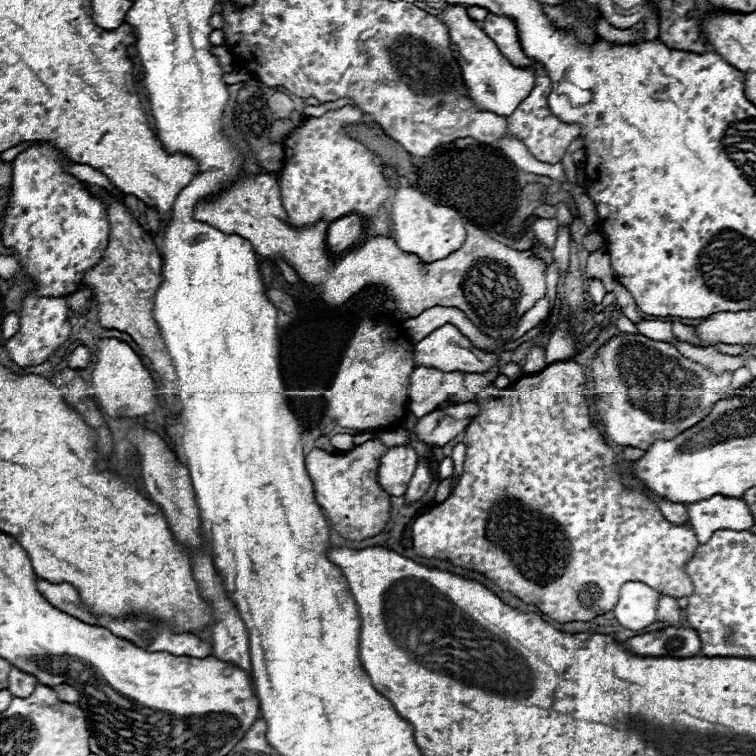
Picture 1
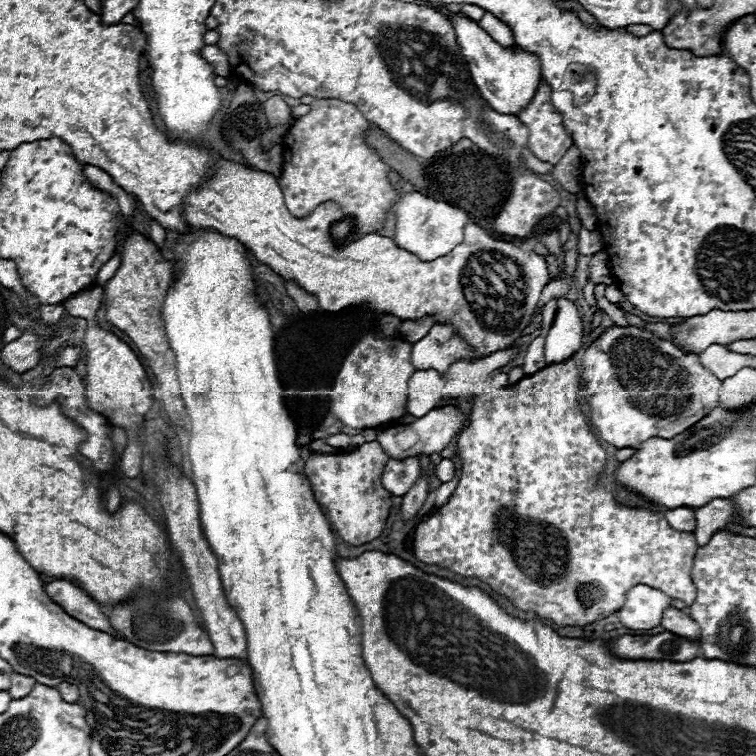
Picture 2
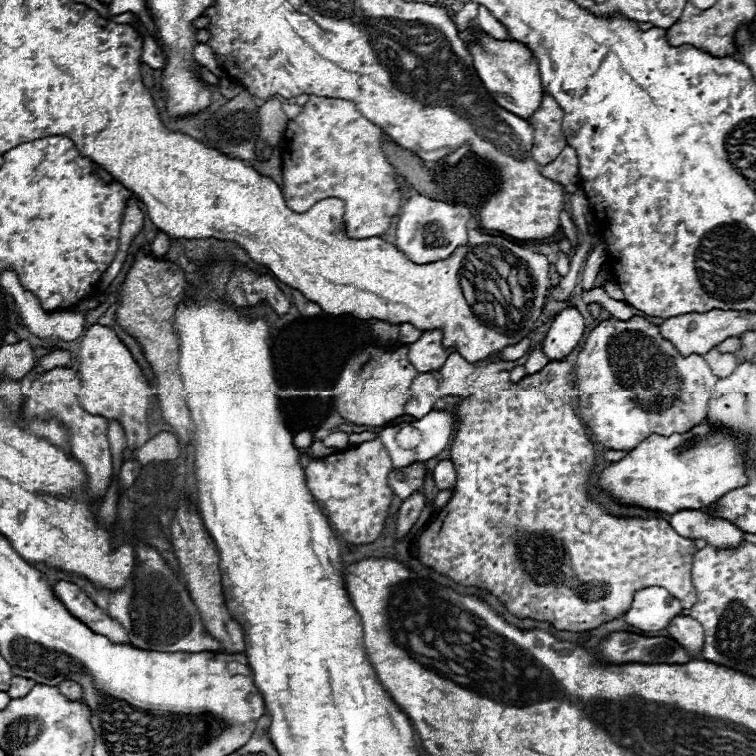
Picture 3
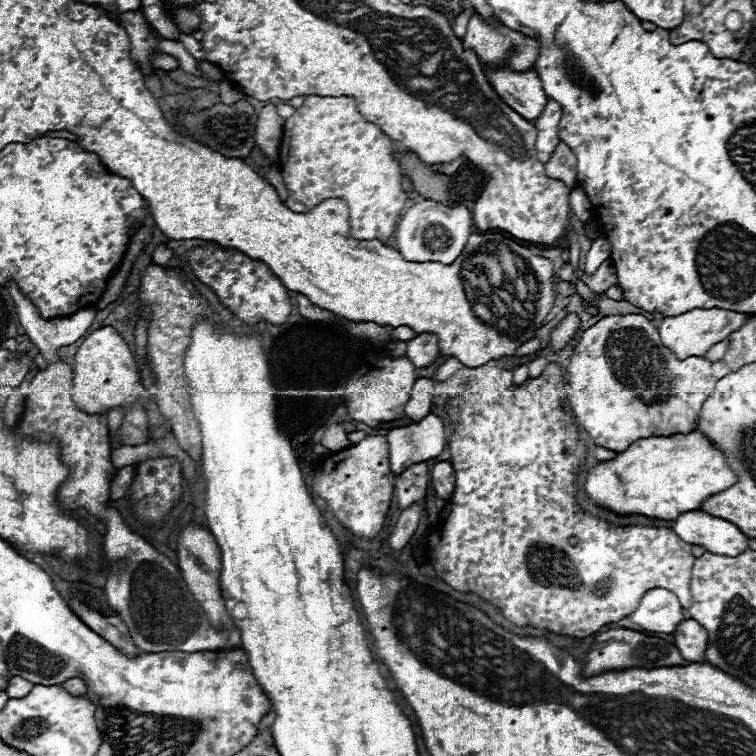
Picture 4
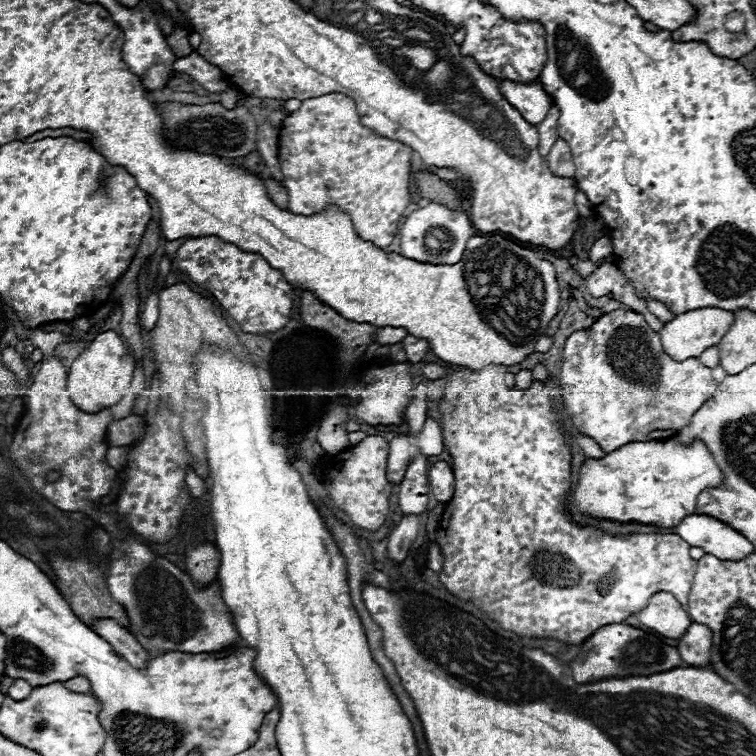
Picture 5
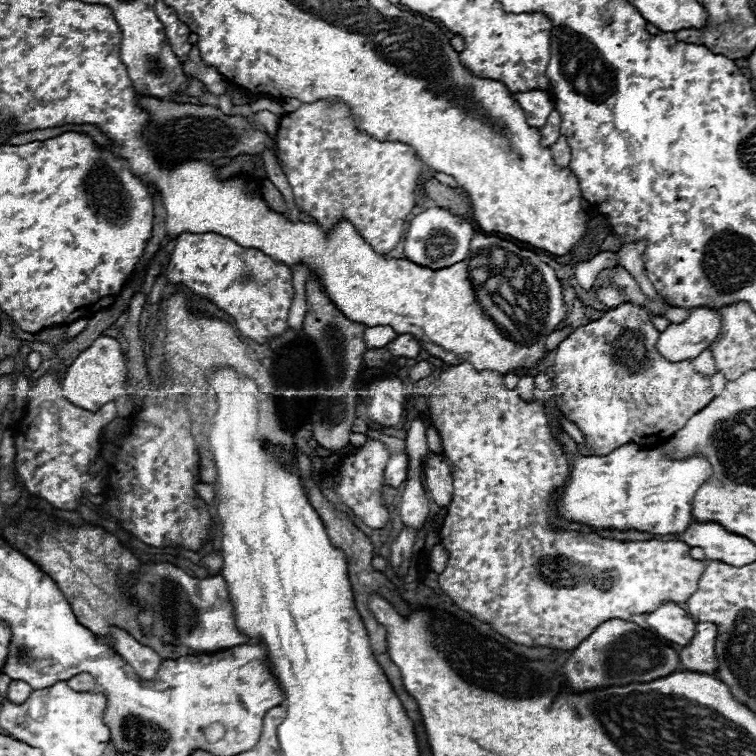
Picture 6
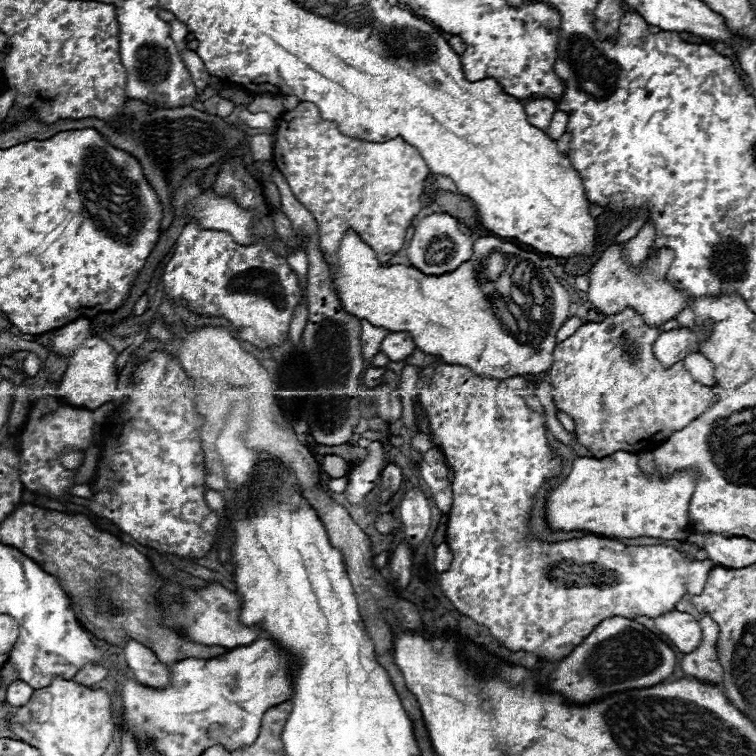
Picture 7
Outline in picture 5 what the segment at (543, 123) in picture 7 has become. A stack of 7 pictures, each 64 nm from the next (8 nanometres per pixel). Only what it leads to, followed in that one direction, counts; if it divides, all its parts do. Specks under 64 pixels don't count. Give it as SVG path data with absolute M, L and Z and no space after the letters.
M498 80L500 92L506 96L506 100L530 122L530 124L538 124L544 120L546 112L552 106L550 96L546 96L542 84L530 82L512 82L512 80Z

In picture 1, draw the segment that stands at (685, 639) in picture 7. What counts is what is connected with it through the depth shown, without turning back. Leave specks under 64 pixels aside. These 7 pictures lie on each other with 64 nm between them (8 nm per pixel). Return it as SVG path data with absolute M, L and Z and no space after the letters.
M626 582L620 588L618 602L614 606L616 620L630 630L646 628L648 624L656 622L656 602L658 592L642 582Z

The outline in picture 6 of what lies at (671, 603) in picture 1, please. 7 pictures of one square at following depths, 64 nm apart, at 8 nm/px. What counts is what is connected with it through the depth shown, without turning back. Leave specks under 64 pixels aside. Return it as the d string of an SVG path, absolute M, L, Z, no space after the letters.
M708 622L696 624L696 634L688 646L680 650L680 662L684 670L716 674L716 656L714 656L714 642L716 642L716 626Z

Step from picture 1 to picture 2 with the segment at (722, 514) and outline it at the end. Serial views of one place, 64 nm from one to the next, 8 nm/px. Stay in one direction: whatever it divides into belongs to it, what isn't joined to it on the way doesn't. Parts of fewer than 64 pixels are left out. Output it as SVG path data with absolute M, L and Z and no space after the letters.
M714 498L712 502L694 508L694 518L696 518L696 542L700 546L708 544L710 536L724 528L726 524L736 524L734 522L734 504L730 504L730 500L726 498Z

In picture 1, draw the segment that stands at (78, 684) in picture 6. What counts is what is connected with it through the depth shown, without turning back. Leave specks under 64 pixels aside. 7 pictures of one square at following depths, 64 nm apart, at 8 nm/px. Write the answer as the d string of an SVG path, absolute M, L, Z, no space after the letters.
M58 684L58 686L54 686L54 690L62 702L76 702L78 700L78 690L68 684Z

